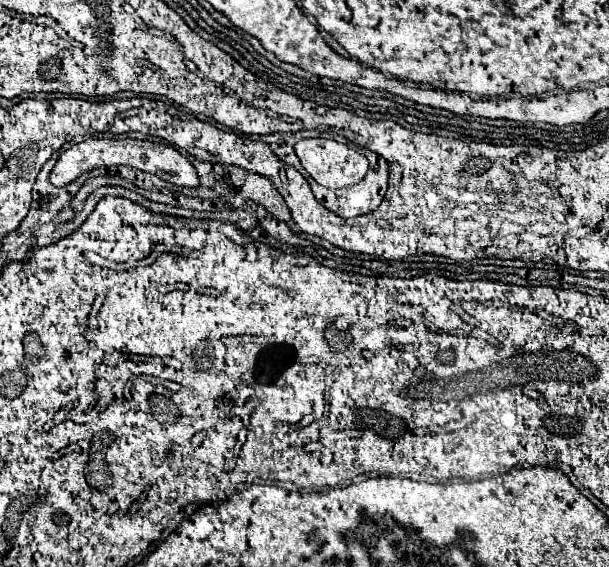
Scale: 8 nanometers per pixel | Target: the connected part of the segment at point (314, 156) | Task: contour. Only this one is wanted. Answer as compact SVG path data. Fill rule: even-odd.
M306 138L300 140L296 146L296 156L300 158L302 166L308 170L308 174L320 184L330 190L336 188L348 188L352 184L358 184L362 176L368 172L368 160L360 152L352 150L346 144L340 144L336 140L326 140L326 138Z

